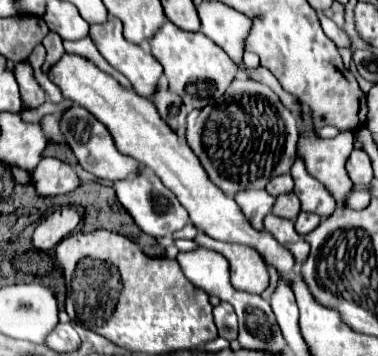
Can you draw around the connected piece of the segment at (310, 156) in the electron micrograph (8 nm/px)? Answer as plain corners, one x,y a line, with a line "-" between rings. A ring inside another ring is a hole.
342,132
332,140
318,140
314,136
308,136
300,142
300,154
306,162
308,172
330,190
338,206
344,204
352,188
344,170
344,162
352,152
352,138
352,132

